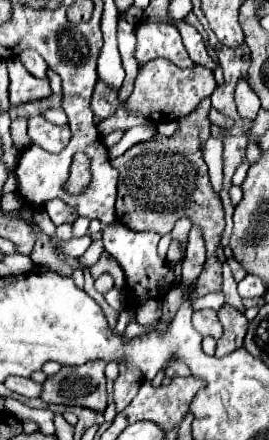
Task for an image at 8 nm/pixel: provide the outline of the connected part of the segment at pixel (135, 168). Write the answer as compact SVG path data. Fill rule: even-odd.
M203 99L195 111L177 119L177 131L173 137L155 135L145 143L133 145L121 157L111 163L119 171L117 187L117 219L133 231L157 231L165 235L181 219L189 217L193 225L199 225L201 237L207 247L207 261L203 273L197 279L193 297L221 291L221 263L217 261L217 243L225 227L221 201L215 197L209 183L207 165L203 159L201 145L209 139L209 107L211 101Z

